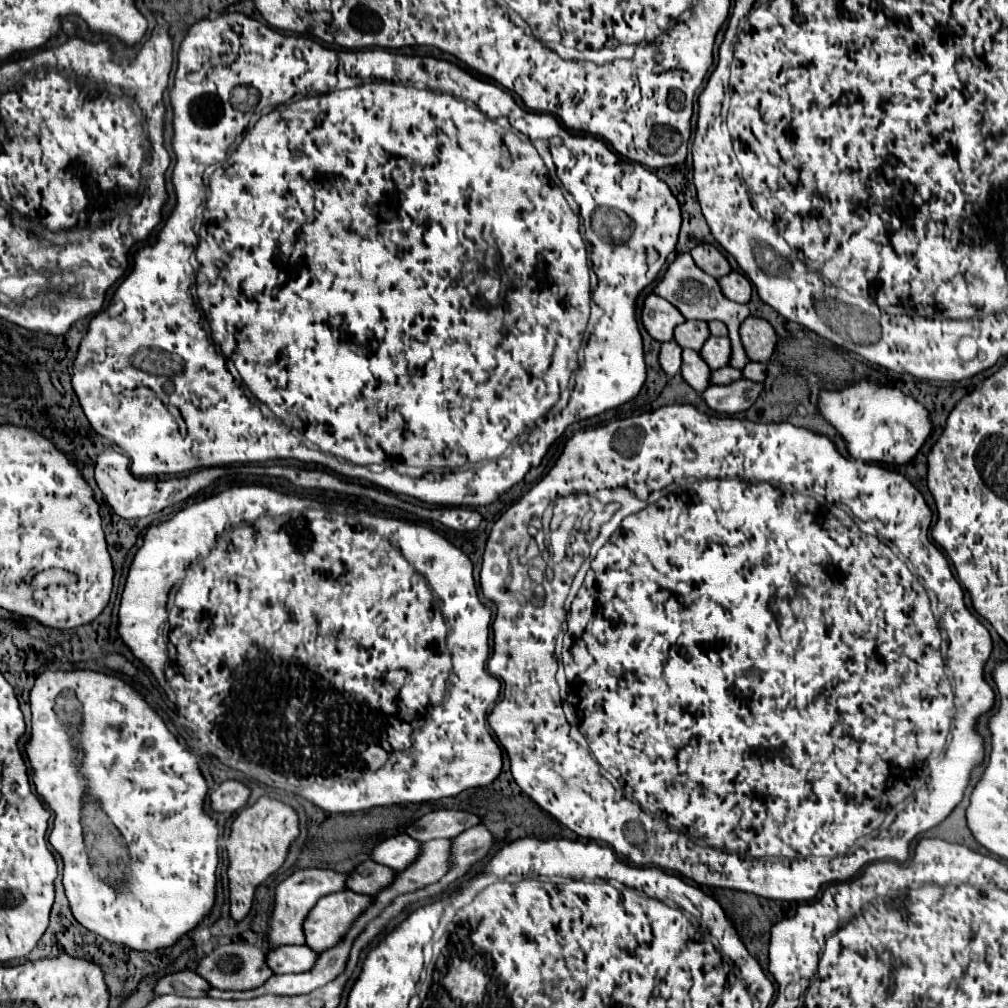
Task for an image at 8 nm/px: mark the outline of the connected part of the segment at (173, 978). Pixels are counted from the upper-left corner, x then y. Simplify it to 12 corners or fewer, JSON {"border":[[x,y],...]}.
{"border":[[194,971],[164,975],[156,995],[204,997],[210,985]]}

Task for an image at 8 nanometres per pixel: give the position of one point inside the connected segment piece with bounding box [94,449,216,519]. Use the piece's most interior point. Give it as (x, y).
(131, 497)

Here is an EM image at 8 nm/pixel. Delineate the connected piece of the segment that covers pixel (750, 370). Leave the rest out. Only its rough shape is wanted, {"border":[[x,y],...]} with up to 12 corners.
{"border":[[748,363],[742,377],[750,381],[764,381],[766,365]]}

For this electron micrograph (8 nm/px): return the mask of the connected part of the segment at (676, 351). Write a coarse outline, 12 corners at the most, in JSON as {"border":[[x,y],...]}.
{"border":[[674,341],[662,343],[658,361],[668,377],[680,371],[680,349]]}

